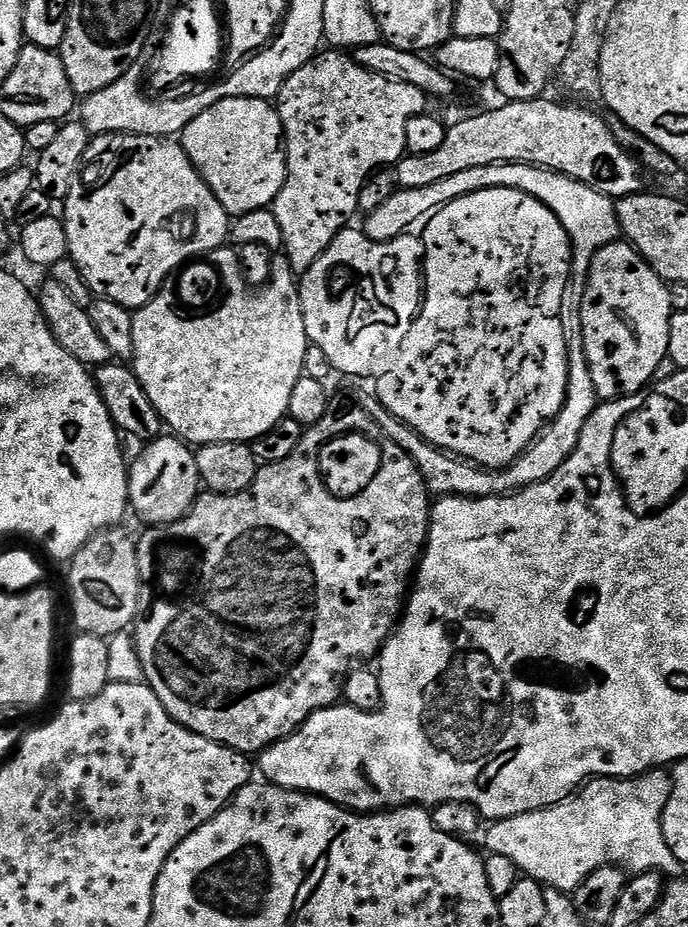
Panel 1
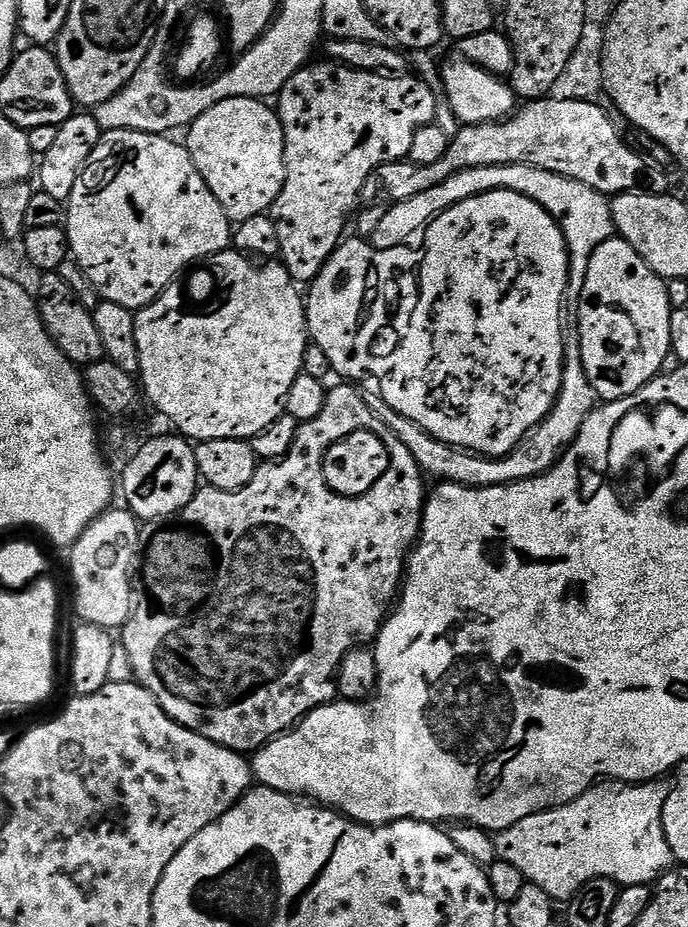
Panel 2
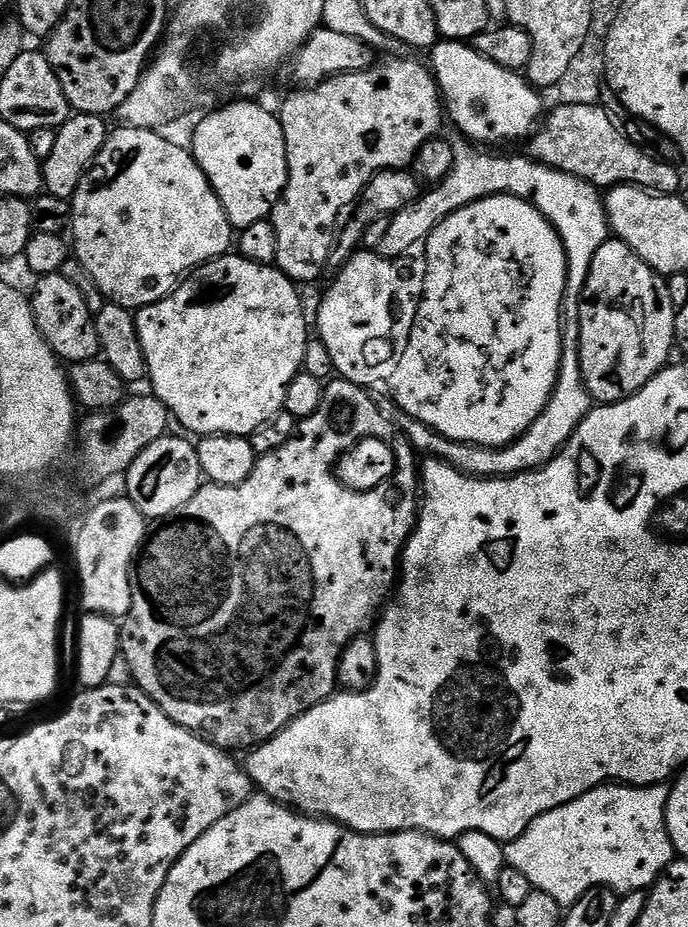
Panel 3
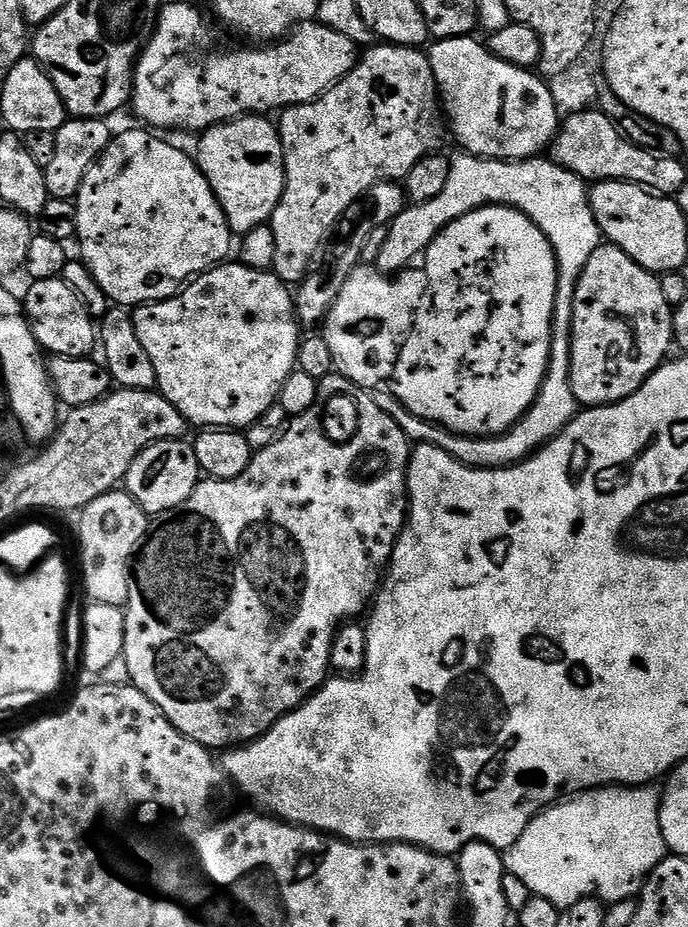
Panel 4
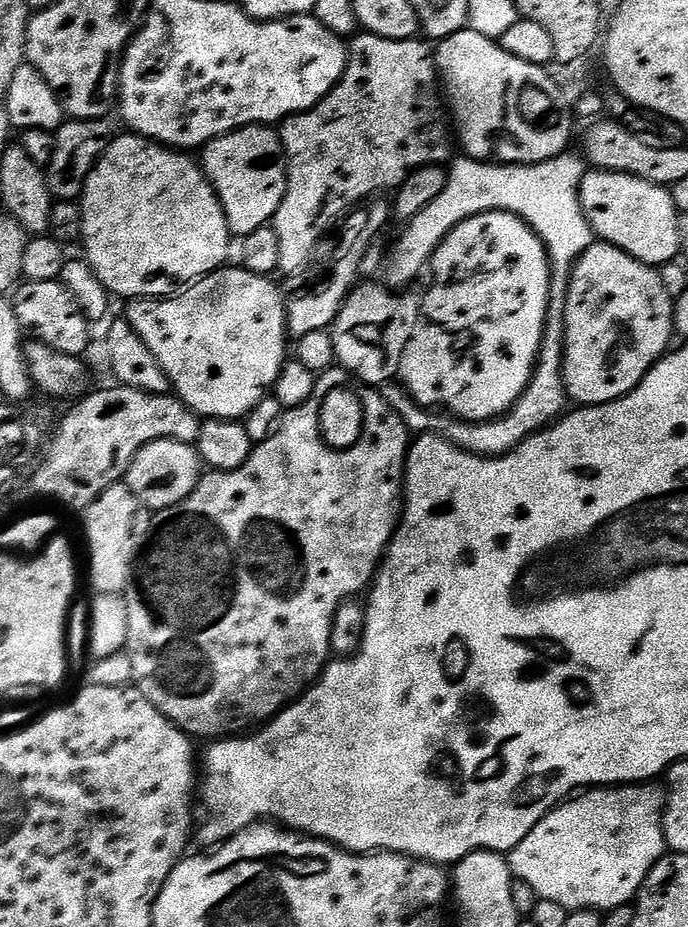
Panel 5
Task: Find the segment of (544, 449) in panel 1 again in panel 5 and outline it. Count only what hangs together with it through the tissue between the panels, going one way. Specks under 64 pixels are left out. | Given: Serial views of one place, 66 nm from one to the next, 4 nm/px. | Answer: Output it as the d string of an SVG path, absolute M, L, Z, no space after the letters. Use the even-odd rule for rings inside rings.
M572 155L557 156L555 160L547 160L541 164L497 164L471 158L453 159L447 169L448 181L442 194L438 194L438 198L434 198L434 202L430 202L430 206L423 208L413 220L407 221L403 225L404 233L397 238L396 245L393 248L391 245L386 262L392 266L392 290L405 284L405 281L412 280L412 276L416 276L416 268L420 268L420 264L424 264L424 260L430 262L431 255L437 250L439 244L459 223L466 222L467 219L474 218L475 215L480 215L483 212L504 211L520 216L536 232L536 236L542 241L548 252L548 259L551 260L548 316L545 318L540 355L533 370L532 380L526 386L525 392L517 399L516 404L495 420L468 423L451 414L445 414L443 411L429 410L427 407L417 404L405 387L396 382L389 382L383 385L384 397L386 402L390 402L390 406L394 406L394 410L400 415L404 425L408 427L409 433L441 436L464 452L473 452L475 456L504 456L507 452L513 452L522 442L526 442L526 438L538 434L543 428L556 423L561 416L565 415L570 404L568 392L564 389L564 335L566 334L568 283L572 277L573 264L594 242L592 227L588 225L588 220L584 217L584 211L580 205L580 184L584 181L586 164L579 155L577 155L578 157Z

